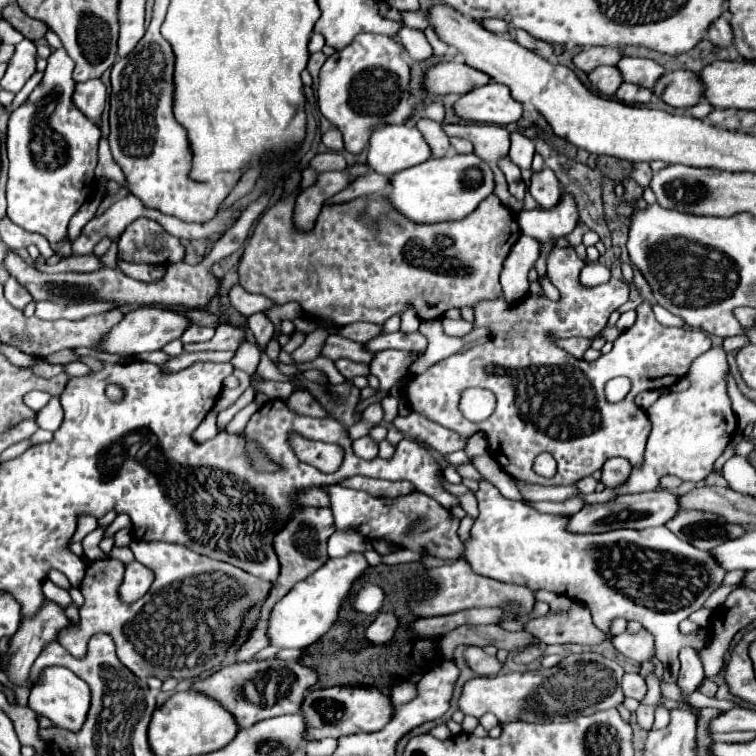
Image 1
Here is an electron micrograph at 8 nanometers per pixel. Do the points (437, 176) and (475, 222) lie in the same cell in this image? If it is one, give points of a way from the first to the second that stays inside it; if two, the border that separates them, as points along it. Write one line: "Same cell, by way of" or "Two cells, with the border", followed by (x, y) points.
Two cells, with the border (425, 224), (438, 224), (464, 219), (464, 217), (473, 213), (474, 209), (477, 209), (478, 205), (486, 200), (486, 197), (493, 194)

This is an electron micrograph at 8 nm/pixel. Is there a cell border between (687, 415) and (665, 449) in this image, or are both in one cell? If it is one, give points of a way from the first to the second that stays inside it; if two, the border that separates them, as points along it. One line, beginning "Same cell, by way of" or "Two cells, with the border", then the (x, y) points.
Same cell, by way of (679, 431)

